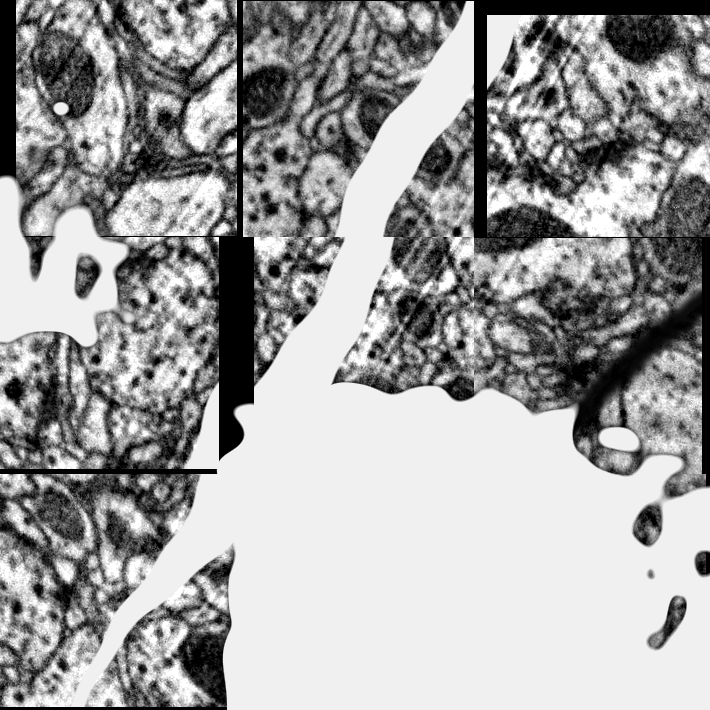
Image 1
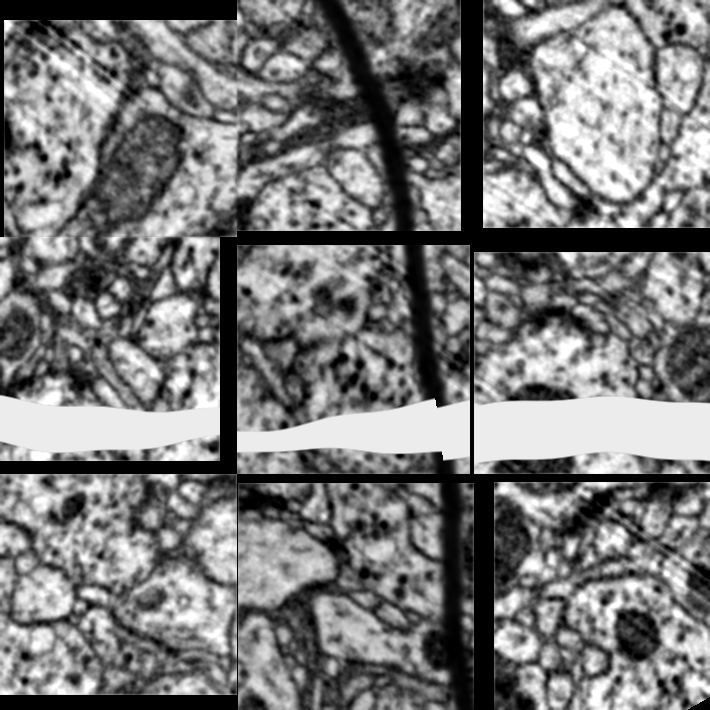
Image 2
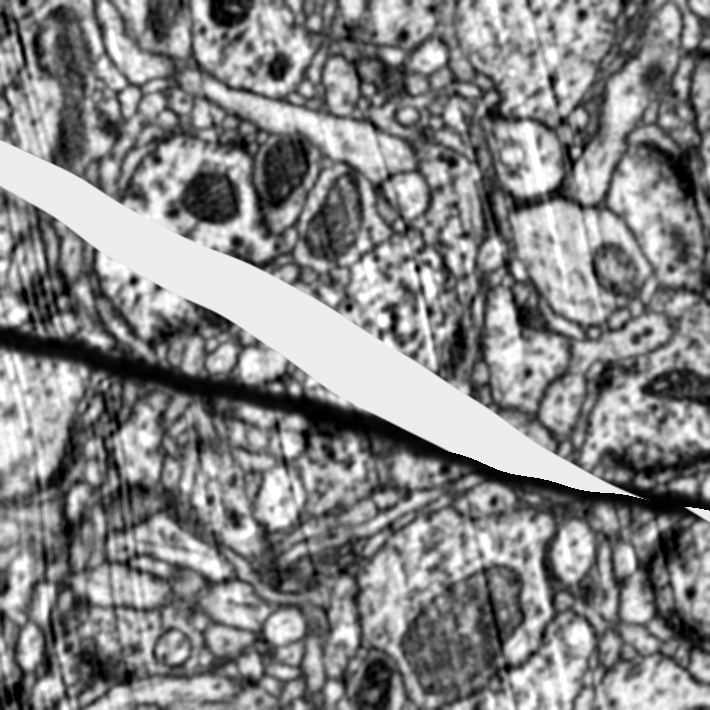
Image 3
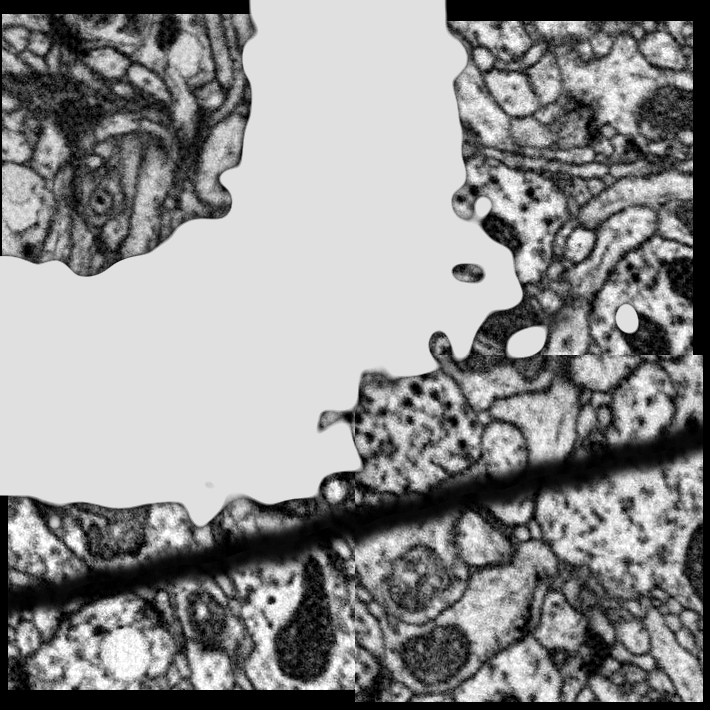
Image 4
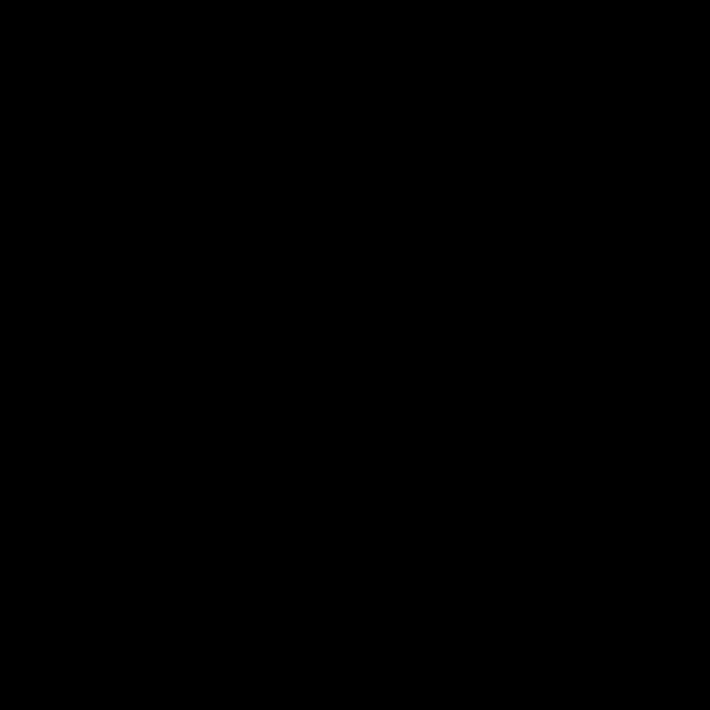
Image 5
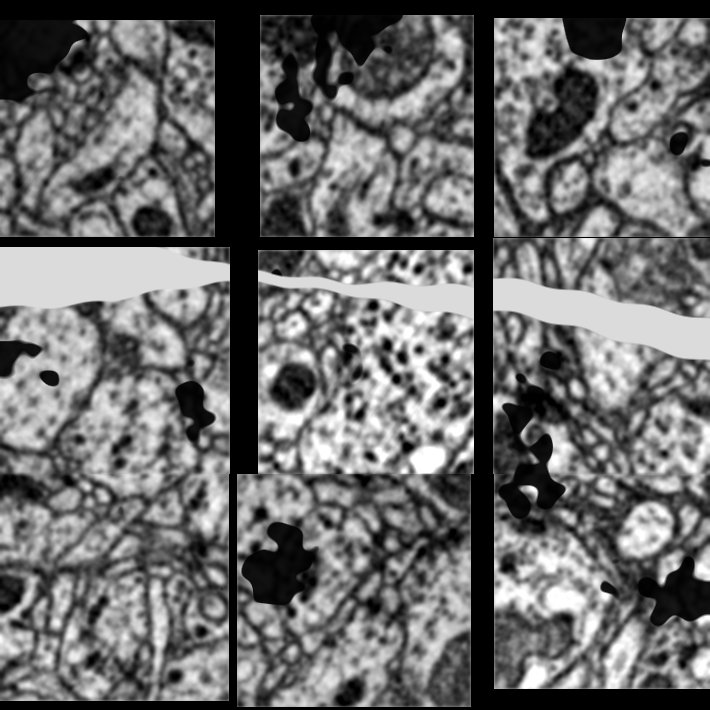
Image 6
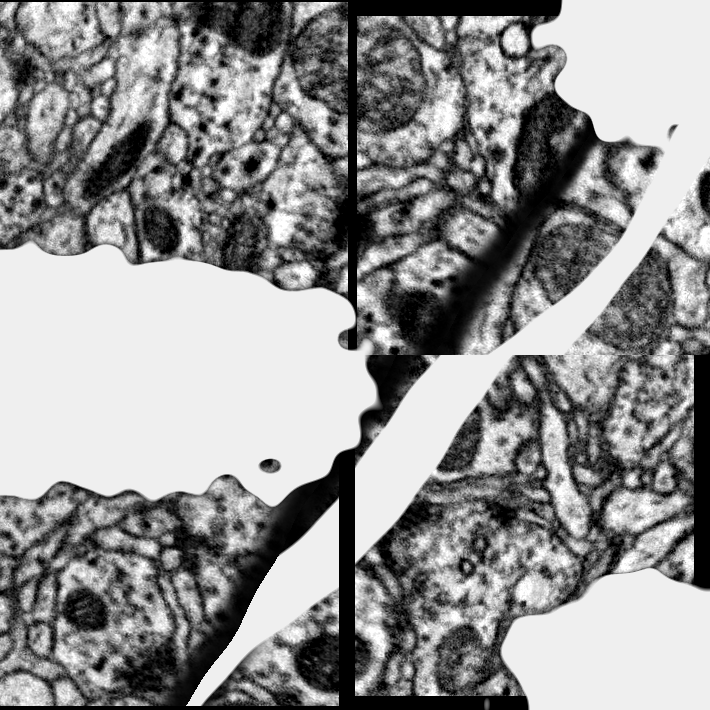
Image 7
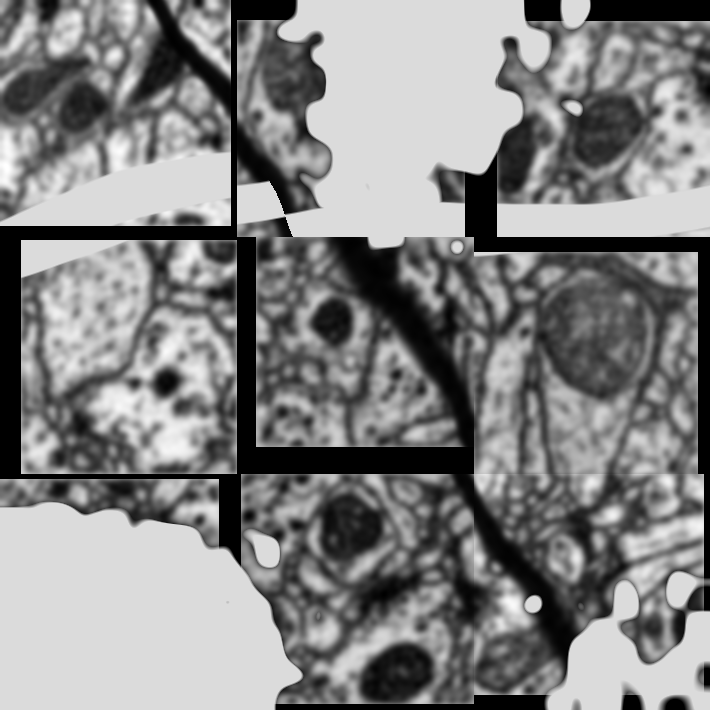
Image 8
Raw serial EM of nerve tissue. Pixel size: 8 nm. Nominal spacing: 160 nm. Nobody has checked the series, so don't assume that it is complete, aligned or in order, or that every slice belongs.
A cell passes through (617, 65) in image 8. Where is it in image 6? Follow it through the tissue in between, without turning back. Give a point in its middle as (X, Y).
(663, 25)

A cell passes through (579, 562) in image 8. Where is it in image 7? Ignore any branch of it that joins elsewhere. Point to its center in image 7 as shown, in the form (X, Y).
(573, 509)

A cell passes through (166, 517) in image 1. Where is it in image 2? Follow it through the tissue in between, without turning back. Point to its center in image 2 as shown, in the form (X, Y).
(146, 246)

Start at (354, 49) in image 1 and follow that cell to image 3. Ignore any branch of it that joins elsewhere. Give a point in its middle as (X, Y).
(340, 77)

